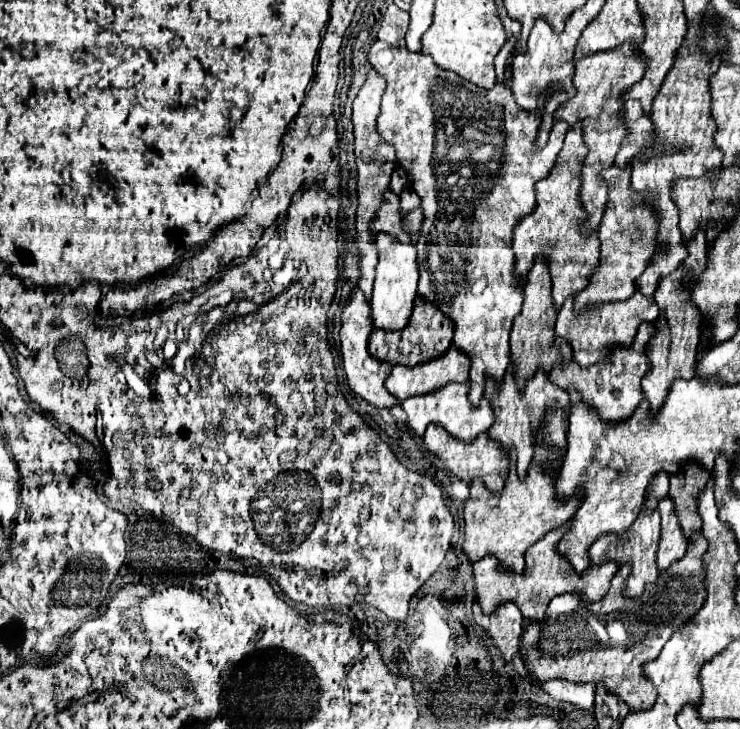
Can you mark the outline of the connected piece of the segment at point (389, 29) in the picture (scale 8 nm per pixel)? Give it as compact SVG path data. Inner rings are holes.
M392 4L384 14L382 28L378 32L378 40L388 42L392 46L404 46L406 44L404 34L408 30L408 20L410 20L408 12L404 12Z

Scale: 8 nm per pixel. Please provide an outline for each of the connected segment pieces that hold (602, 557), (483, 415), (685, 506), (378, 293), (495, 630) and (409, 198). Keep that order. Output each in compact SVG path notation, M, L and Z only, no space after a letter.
M658 474L652 478L652 482L646 488L646 494L652 494L646 498L642 512L638 514L638 518L634 520L634 524L630 526L630 532L626 532L626 536L600 536L592 546L590 546L590 564L604 564L608 560L616 562L618 566L628 564L630 566L630 574L626 578L626 586L624 586L624 596L626 598L640 598L644 594L644 586L646 582L656 582L658 580L658 568L656 568L656 548L658 548L658 538L660 538L660 514L656 510L658 500L664 498L668 492L668 476L666 474Z
M448 384L426 396L416 396L416 398L404 400L402 410L406 412L408 428L416 436L422 436L428 424L438 424L456 440L462 440L462 442L476 440L478 434L484 434L486 428L490 428L490 420L492 420L490 404L488 404L488 400L482 400L482 404L478 408L470 408L470 402L466 400L466 396L468 396L468 384Z
M688 464L688 468L682 470L682 476L670 478L670 498L674 502L674 510L682 532L688 539L688 545L692 544L692 534L701 531L702 520L694 512L694 500L698 498L698 492L706 486L708 478L710 474L698 468L698 464Z
M376 234L376 248L378 248L378 266L376 266L374 294L370 300L372 326L376 330L386 330L386 332L402 330L410 318L414 298L416 298L416 286L418 286L414 244L400 244L388 234Z
M504 604L500 612L494 612L494 616L482 614L478 606L472 606L472 612L474 612L474 622L492 638L494 646L498 646L502 656L512 660L518 654L520 636L524 630L524 618L518 612L516 604Z
M406 186L406 188L402 190L402 194L400 194L400 214L402 214L402 220L404 220L404 216L406 216L410 210L414 210L414 208L418 208L418 206L420 206L418 194L416 194L410 186Z

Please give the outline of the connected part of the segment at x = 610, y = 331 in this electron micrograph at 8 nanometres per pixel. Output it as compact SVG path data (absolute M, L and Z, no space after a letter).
M638 292L630 300L614 302L614 304L602 304L602 308L598 308L598 312L590 312L590 316L574 316L572 300L574 298L570 298L560 308L556 324L564 326L564 328L560 328L560 332L564 332L560 336L570 342L572 352L574 352L574 360L582 368L588 368L600 360L612 360L612 354L618 346L630 348L638 326L642 322L654 322L660 314L654 300L646 300L646 296L638 296Z

